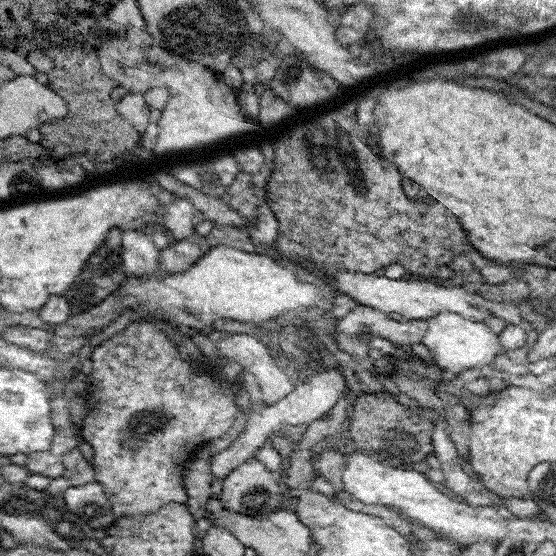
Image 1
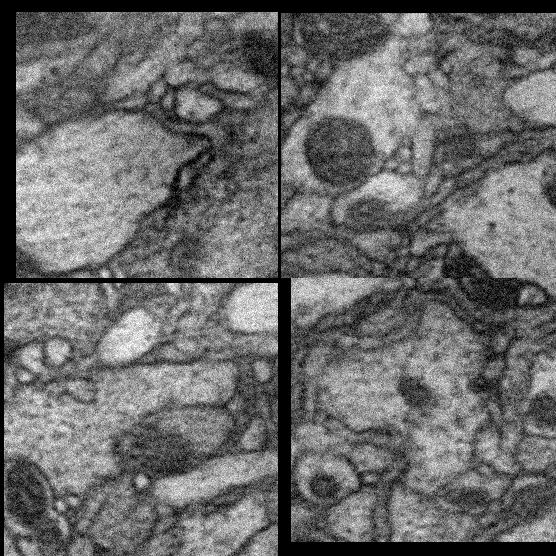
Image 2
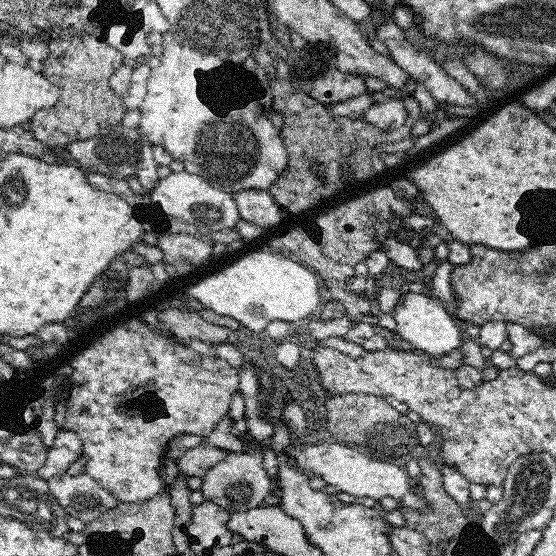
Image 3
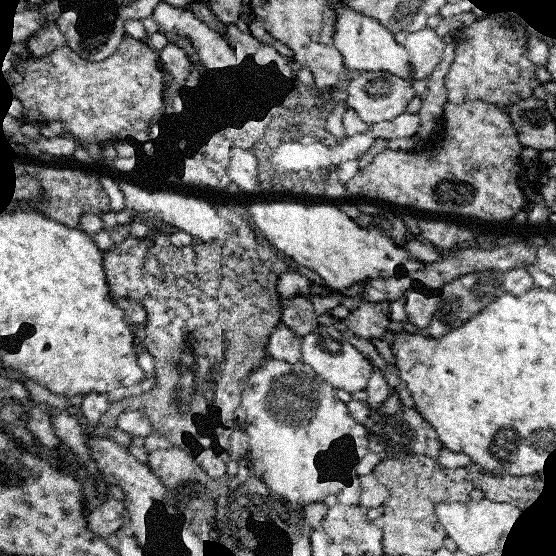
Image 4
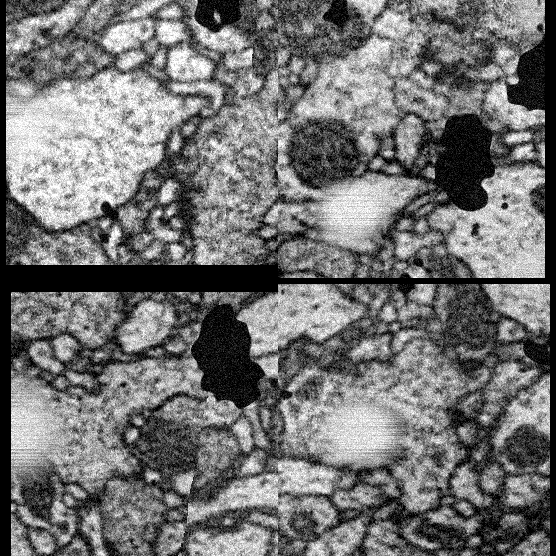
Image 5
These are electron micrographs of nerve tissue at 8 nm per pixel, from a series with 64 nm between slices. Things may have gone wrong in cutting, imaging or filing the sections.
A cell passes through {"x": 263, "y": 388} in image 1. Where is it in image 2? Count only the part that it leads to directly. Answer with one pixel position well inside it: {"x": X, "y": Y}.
{"x": 382, "y": 322}

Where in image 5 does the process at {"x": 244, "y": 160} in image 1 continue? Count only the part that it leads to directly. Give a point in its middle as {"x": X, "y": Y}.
{"x": 296, "y": 217}

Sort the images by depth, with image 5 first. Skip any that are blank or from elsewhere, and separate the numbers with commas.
5, 2, 3, 4, 1

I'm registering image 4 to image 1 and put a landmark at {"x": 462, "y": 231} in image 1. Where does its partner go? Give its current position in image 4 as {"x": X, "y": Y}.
{"x": 104, "y": 264}

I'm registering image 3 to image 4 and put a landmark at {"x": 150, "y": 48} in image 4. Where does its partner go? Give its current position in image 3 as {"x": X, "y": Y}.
{"x": 475, "y": 483}

